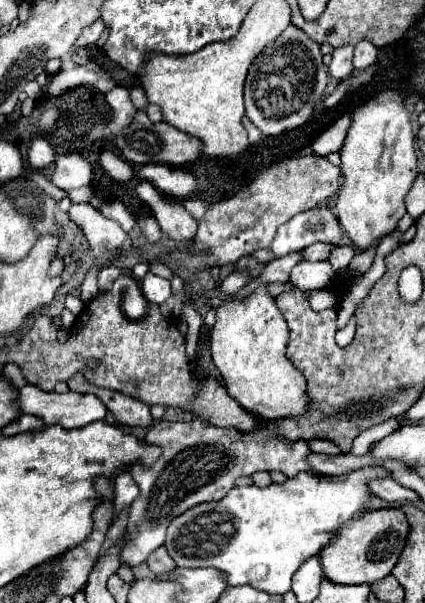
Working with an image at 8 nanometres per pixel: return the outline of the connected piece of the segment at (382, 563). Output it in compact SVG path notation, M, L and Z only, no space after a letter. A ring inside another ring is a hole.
M383 508L355 516L337 530L337 536L319 554L325 578L335 584L371 584L385 578L397 564L407 534L409 522L399 508Z

